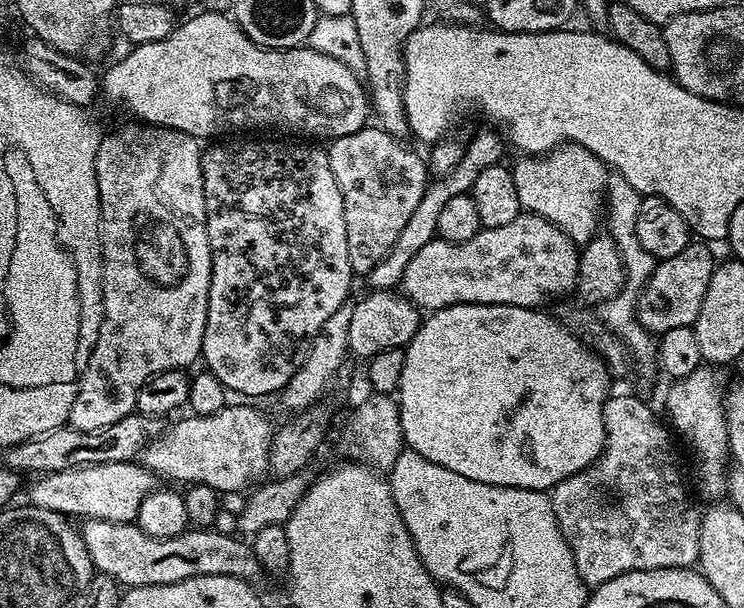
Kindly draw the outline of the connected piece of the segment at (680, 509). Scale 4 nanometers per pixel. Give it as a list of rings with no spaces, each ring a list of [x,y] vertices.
[[[609,395],[604,403],[604,449],[602,454],[589,468],[558,482],[551,489],[550,499],[554,518],[558,524],[558,530],[562,532],[562,538],[566,540],[566,546],[570,546],[570,554],[574,554],[574,566],[578,566],[578,574],[582,582],[589,586],[605,584],[610,578],[618,578],[627,572],[634,570],[662,570],[663,568],[690,568],[700,559],[700,518],[701,513],[696,512],[692,500],[688,497],[688,488],[684,485],[684,476],[680,473],[680,460],[676,457],[676,448],[672,445],[673,433],[669,425],[663,419],[656,420],[652,408],[644,400],[636,396]]]

